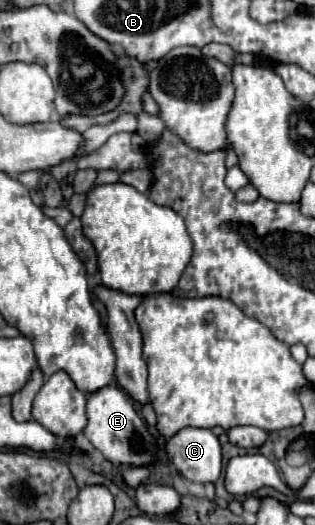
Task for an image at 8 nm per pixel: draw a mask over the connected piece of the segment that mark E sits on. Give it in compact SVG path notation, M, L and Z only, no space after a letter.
M109 385L101 391L95 391L87 399L87 427L85 437L93 443L95 449L103 453L107 461L113 465L127 465L127 467L153 467L157 463L157 439L149 433L147 423L141 419L135 405L127 399L127 395L117 387Z

